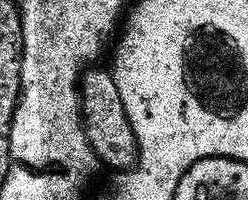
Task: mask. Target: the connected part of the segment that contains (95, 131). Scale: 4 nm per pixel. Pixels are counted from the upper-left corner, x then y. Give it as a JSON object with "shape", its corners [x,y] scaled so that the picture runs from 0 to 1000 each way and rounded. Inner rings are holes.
{"shape":[[[359,330],[319,380],[319,600],[343,625],[343,705],[367,730],[379,785],[452,850],[500,850],[552,815],[552,695],[528,610],[512,610],[512,550],[496,550],[496,490],[480,490],[480,430],[464,430],[452,355]]]}

